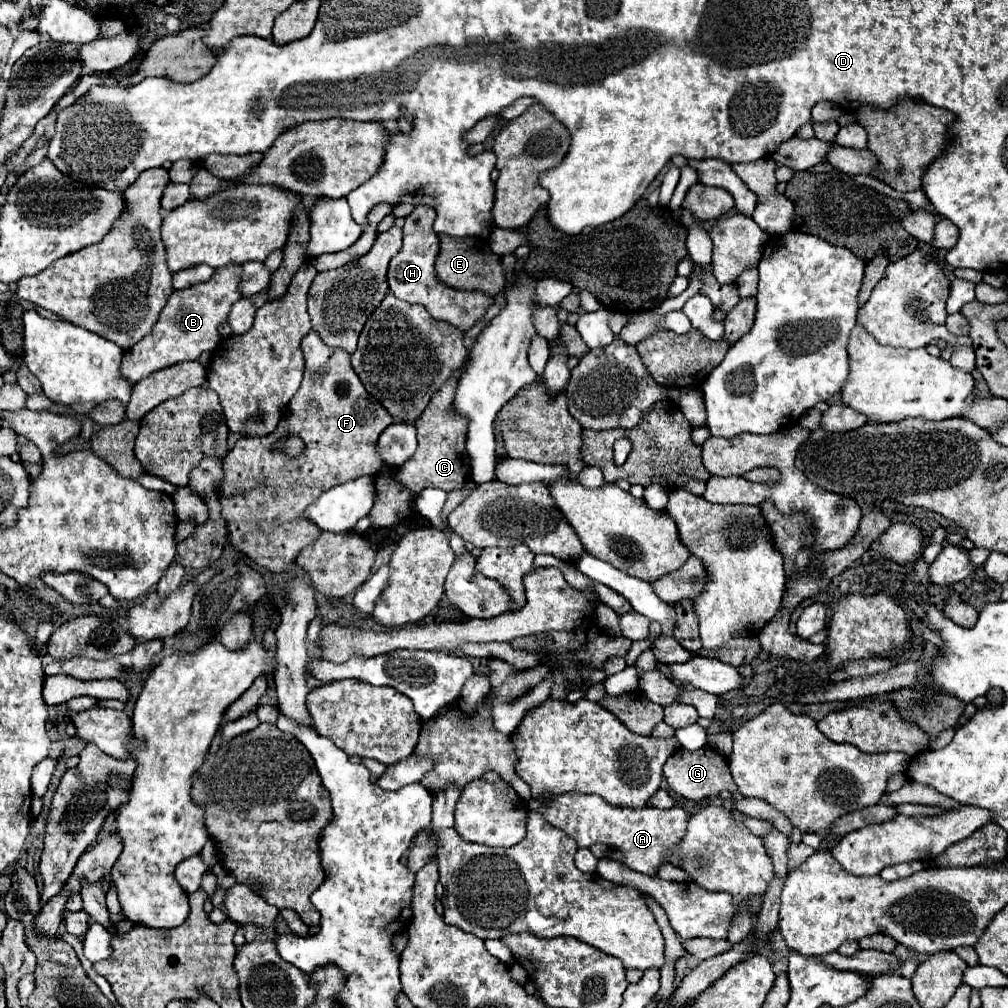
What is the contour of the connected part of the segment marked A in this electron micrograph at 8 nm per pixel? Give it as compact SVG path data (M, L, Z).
M577 792L561 794L547 804L539 800L529 800L527 812L539 812L551 826L563 830L569 838L573 838L579 848L590 848L593 842L603 842L609 848L619 850L623 854L623 864L629 870L647 876L657 876L659 868L669 862L669 856L675 850L675 846L679 846L689 820L687 812L677 806L669 810L659 810L651 806L643 806L641 810L615 808L599 796Z

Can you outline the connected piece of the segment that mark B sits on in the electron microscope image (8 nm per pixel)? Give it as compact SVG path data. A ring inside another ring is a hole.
M231 264L225 268L215 270L215 278L201 282L199 286L175 290L165 308L161 310L151 334L147 334L141 342L137 342L131 350L127 350L123 358L123 374L135 384L141 378L157 372L161 368L173 366L183 360L197 360L203 352L215 350L221 336L217 332L219 324L227 320L227 314L239 298L241 286L241 264Z

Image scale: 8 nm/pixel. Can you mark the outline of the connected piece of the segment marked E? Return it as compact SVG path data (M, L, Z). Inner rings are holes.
M441 234L441 252L437 258L439 280L457 290L481 290L489 296L505 288L505 268L497 254L491 254L489 242L483 238L451 238Z

